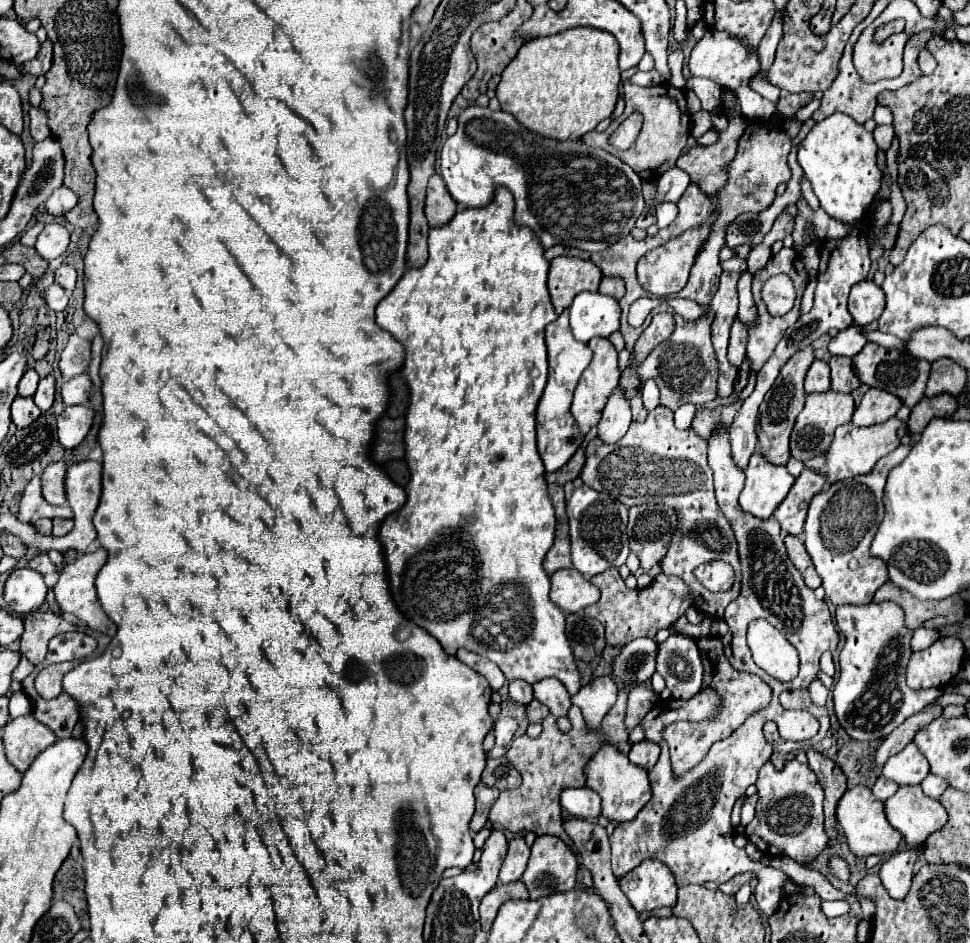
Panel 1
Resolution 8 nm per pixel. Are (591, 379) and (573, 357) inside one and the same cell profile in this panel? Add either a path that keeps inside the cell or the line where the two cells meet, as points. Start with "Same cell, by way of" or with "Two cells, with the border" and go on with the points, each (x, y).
Two cells, with the border (583, 435), (570, 408), (579, 379), (583, 371), (591, 363), (591, 359), (593, 359), (593, 351), (591, 351), (588, 343)

